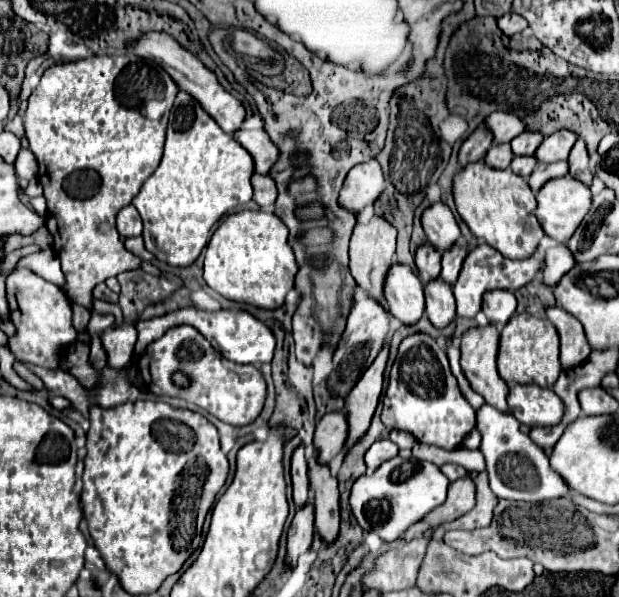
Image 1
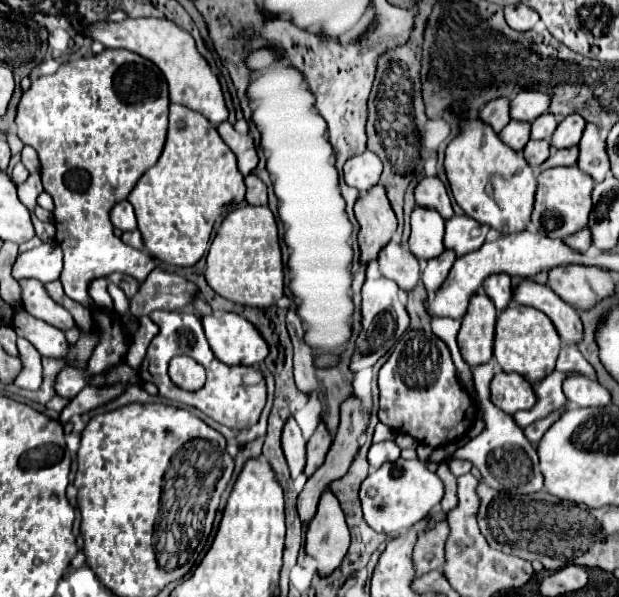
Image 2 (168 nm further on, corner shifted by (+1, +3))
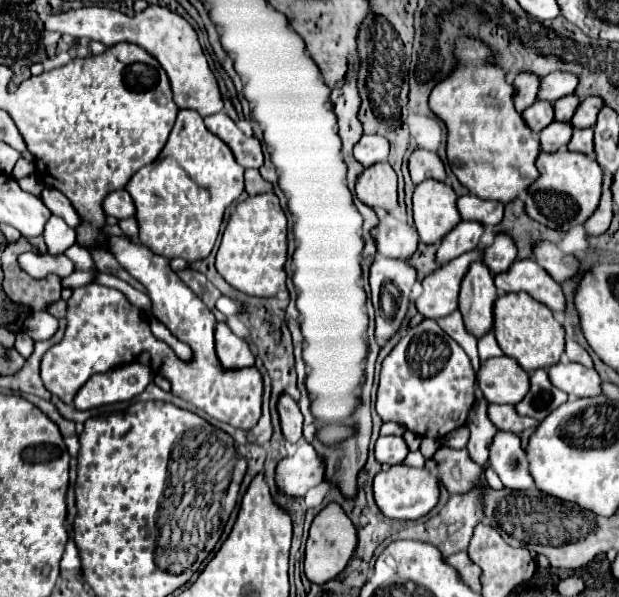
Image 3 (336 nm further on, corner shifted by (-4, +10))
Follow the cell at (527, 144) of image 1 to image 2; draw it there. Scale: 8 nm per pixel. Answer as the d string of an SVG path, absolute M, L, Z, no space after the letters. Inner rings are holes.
M541 114L533 124L531 124L531 140L549 140L557 128L557 120L553 114Z

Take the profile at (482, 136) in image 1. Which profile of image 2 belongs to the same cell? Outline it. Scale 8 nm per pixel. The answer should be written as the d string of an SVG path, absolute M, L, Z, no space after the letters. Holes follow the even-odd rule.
M497 98L491 100L481 112L479 118L485 120L495 132L501 132L501 128L509 122L509 100L507 98Z

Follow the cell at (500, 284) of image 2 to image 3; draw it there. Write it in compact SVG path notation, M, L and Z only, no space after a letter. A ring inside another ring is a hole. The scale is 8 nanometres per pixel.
M496 233L494 243L484 247L484 263L492 273L502 273L514 263L516 259L516 245L508 233Z

